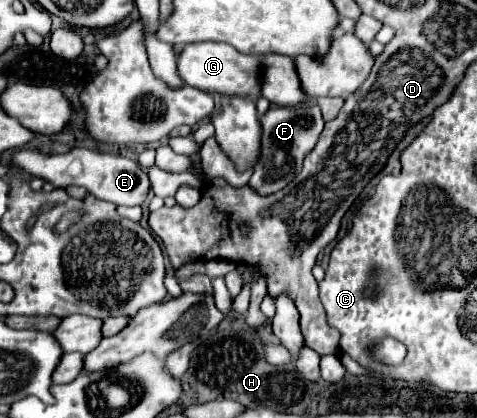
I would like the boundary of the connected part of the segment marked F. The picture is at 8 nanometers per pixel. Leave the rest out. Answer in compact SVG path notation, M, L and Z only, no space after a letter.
M315 103L307 105L293 105L293 107L271 107L261 119L263 135L261 135L261 153L255 163L253 177L249 179L249 185L257 193L275 193L291 183L297 169L303 165L303 157L309 153L309 149L315 147L317 137L323 131L323 117L321 109Z

